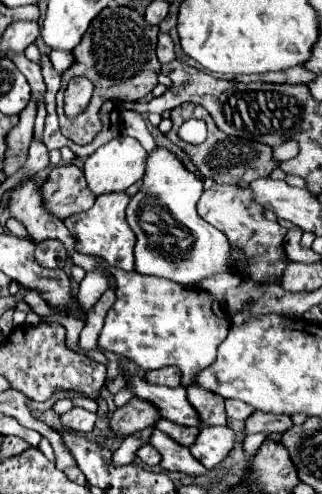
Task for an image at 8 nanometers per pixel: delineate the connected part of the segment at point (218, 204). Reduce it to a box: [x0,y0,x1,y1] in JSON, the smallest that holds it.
[198,185,288,283]

